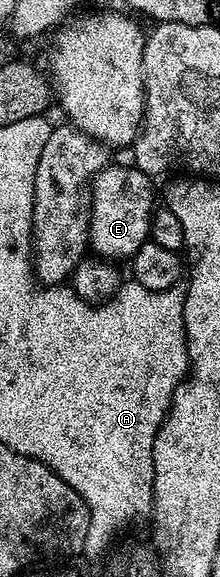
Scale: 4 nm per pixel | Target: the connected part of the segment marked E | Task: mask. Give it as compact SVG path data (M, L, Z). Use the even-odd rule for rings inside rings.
M105 167L89 185L89 248L96 257L108 262L130 261L141 250L141 246L148 243L153 213L157 208L155 192L151 189L152 177L146 176L140 168L128 168Z

